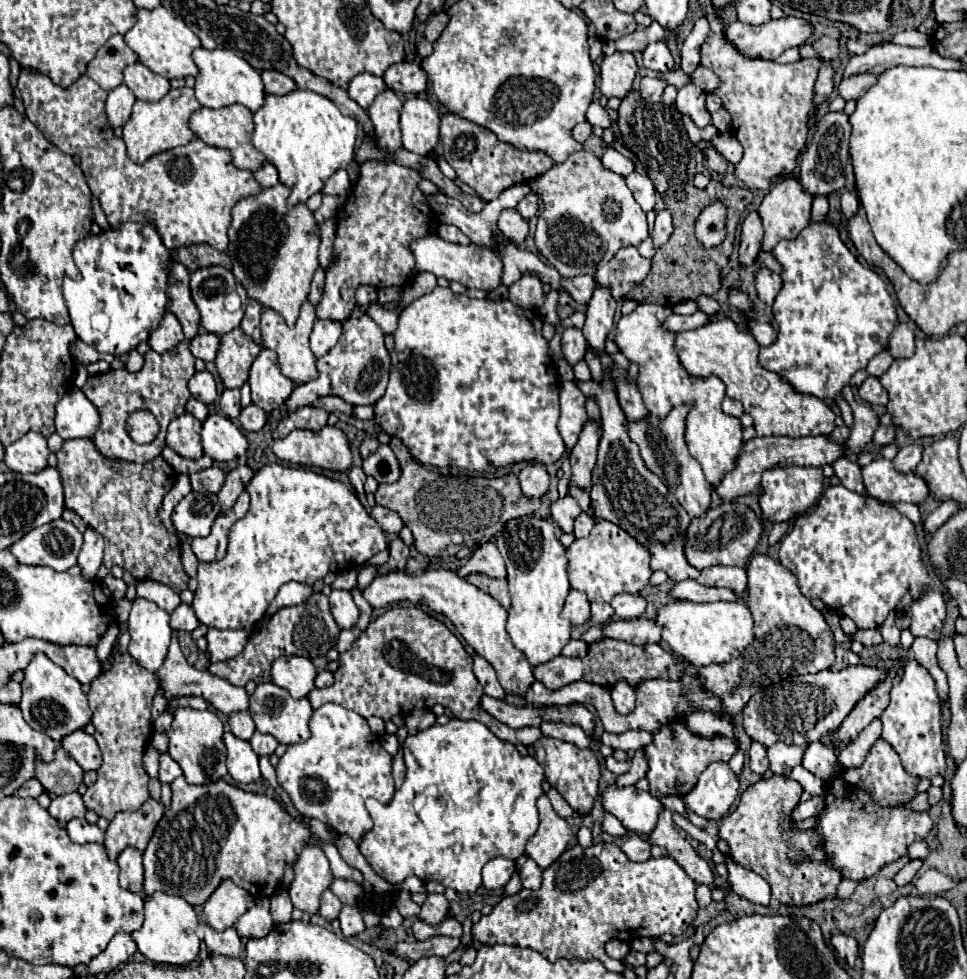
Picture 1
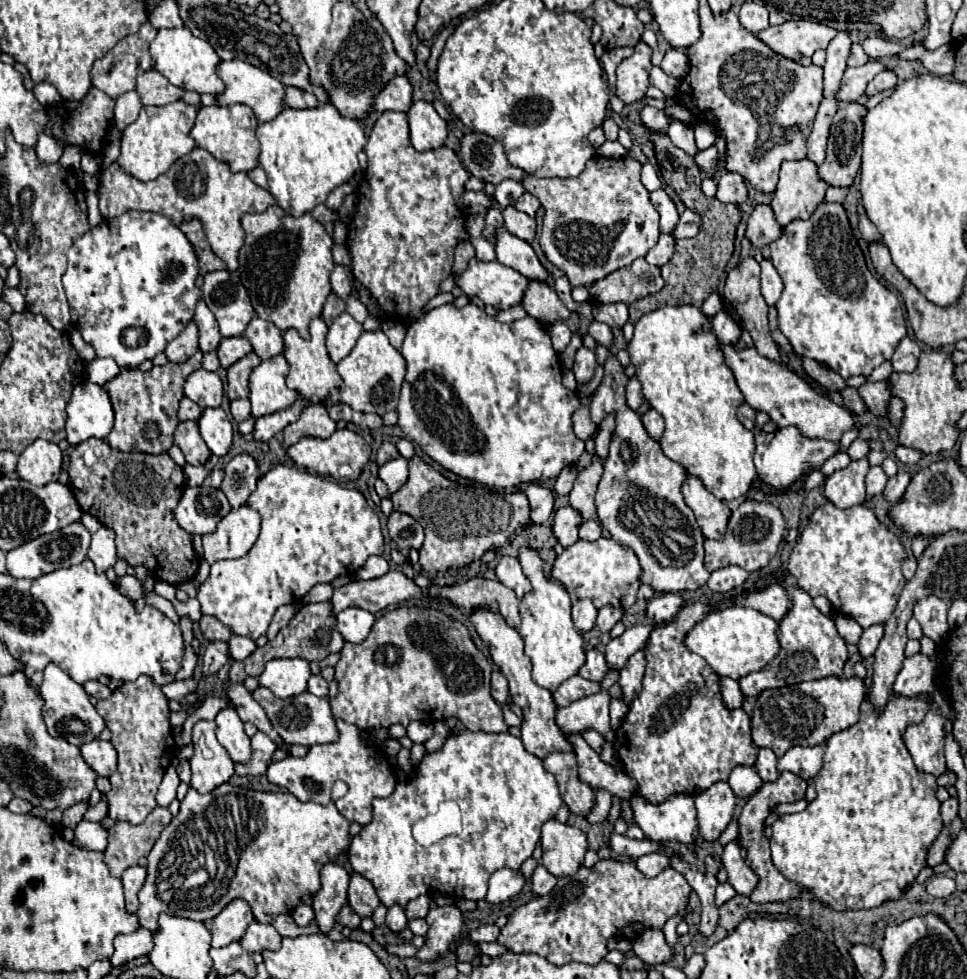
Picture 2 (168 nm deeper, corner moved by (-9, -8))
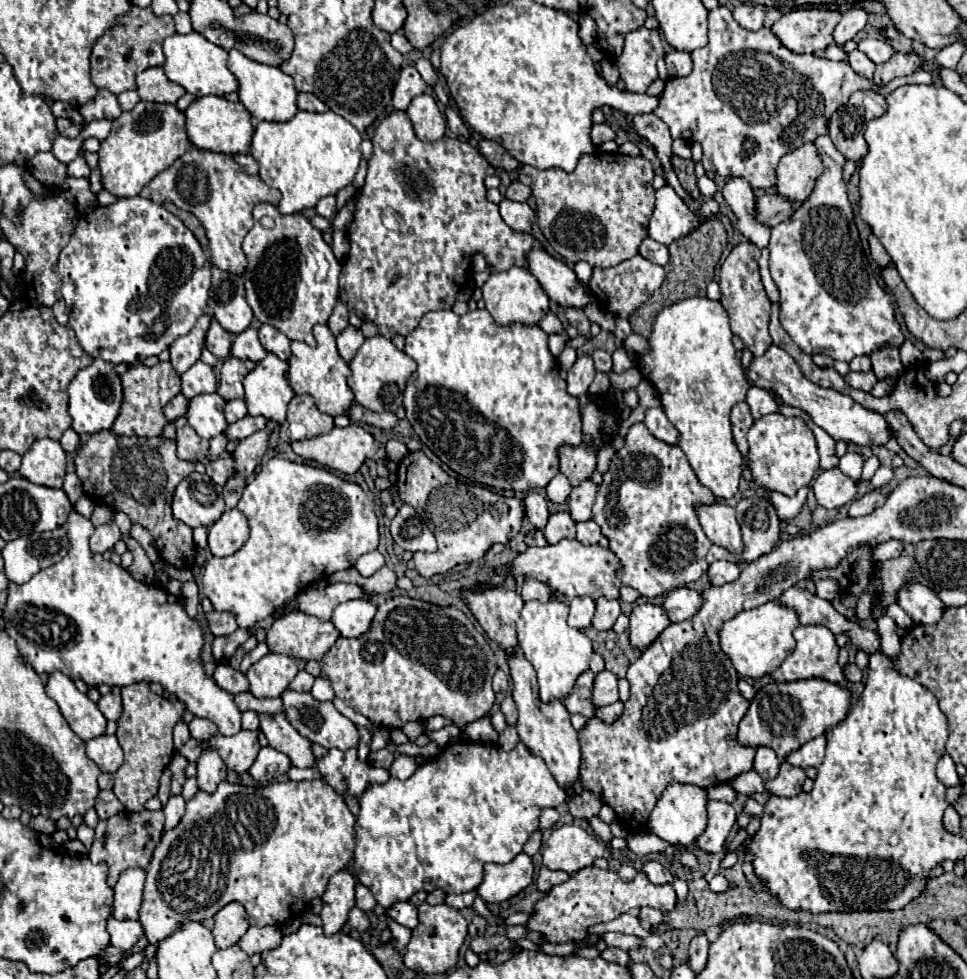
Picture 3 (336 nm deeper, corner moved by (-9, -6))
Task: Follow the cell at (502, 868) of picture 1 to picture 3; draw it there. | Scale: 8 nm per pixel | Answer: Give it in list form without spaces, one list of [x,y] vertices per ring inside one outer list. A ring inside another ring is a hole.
[[[518,854],[508,864],[484,866],[484,882],[478,886],[478,894],[484,902],[504,902],[524,890],[534,876],[534,864],[530,856]]]

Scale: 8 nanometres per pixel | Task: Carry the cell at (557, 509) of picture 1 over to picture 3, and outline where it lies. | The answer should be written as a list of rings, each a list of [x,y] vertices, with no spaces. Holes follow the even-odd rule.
[[[556,512],[550,516],[546,528],[544,528],[544,536],[548,540],[548,544],[558,544],[562,538],[574,538],[576,530],[574,530],[576,522],[572,520],[570,512]]]

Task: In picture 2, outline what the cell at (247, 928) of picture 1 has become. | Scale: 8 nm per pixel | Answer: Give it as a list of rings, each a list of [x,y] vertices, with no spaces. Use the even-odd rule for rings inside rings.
[[[252,922],[240,940],[242,948],[250,954],[254,952],[264,952],[264,950],[278,950],[282,944],[282,936],[272,924],[258,924]]]

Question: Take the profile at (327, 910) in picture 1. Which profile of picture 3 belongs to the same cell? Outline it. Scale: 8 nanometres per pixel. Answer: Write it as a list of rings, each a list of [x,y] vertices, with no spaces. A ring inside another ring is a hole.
[[[352,908],[350,910],[350,914],[348,914],[348,924],[354,928],[354,930],[358,930],[358,932],[364,932],[364,930],[368,930],[370,928],[370,922],[368,922],[368,918],[366,918],[366,914],[360,910],[360,908]]]

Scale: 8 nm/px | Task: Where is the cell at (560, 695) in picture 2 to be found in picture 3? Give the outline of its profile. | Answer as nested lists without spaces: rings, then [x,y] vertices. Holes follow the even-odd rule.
[[[586,670],[584,674],[578,676],[578,680],[574,684],[574,690],[562,700],[570,714],[582,714],[586,718],[594,716],[594,706],[592,706],[592,700],[590,700],[592,682],[594,682],[592,670]]]

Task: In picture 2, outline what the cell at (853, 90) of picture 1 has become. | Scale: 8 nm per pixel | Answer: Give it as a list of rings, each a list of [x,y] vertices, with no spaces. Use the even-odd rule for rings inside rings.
[[[884,70],[884,72],[880,72],[880,74],[874,76],[874,80],[872,80],[872,82],[868,84],[868,88],[866,88],[866,94],[868,94],[868,96],[874,96],[874,94],[886,90],[886,88],[896,86],[896,84],[898,84],[896,72],[894,72],[894,70]]]

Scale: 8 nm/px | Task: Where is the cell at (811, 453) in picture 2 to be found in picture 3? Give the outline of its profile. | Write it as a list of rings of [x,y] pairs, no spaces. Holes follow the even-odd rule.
[[[774,412],[768,414],[768,418],[756,420],[748,430],[748,446],[750,446],[748,450],[750,472],[754,484],[764,490],[792,496],[800,486],[808,486],[818,472],[820,456],[816,438],[802,418],[786,418]]]

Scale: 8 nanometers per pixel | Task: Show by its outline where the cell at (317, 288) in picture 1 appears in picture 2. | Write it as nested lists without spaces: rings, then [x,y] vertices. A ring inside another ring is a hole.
[[[332,292],[332,294],[328,296],[328,302],[326,302],[324,310],[322,310],[322,320],[324,320],[326,324],[332,324],[332,320],[344,312],[344,308],[346,308],[344,300],[338,298],[338,296]]]

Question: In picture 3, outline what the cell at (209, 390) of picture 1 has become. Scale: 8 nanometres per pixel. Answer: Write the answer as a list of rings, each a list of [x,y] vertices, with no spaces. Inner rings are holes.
[[[200,360],[182,374],[182,394],[186,398],[194,398],[198,394],[212,394],[216,392],[216,386],[218,380],[214,370]]]

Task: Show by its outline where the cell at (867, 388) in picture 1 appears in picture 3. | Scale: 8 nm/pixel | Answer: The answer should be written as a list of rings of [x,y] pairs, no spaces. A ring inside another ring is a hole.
[[[850,372],[848,376],[844,376],[844,380],[852,386],[858,388],[862,392],[870,392],[872,386],[876,384],[876,376],[872,372]]]

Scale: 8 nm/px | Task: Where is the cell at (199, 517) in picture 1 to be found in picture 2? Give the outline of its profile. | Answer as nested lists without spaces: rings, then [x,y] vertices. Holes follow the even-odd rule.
[[[186,488],[174,518],[188,534],[210,534],[216,530],[216,524],[230,512],[230,504],[222,490],[216,488]]]

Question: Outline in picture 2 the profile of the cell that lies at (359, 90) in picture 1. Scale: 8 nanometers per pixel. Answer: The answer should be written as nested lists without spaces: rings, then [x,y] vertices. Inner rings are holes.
[[[396,76],[388,82],[388,86],[376,96],[374,110],[376,112],[386,112],[386,110],[400,110],[408,112],[412,106],[412,82],[408,76]]]

